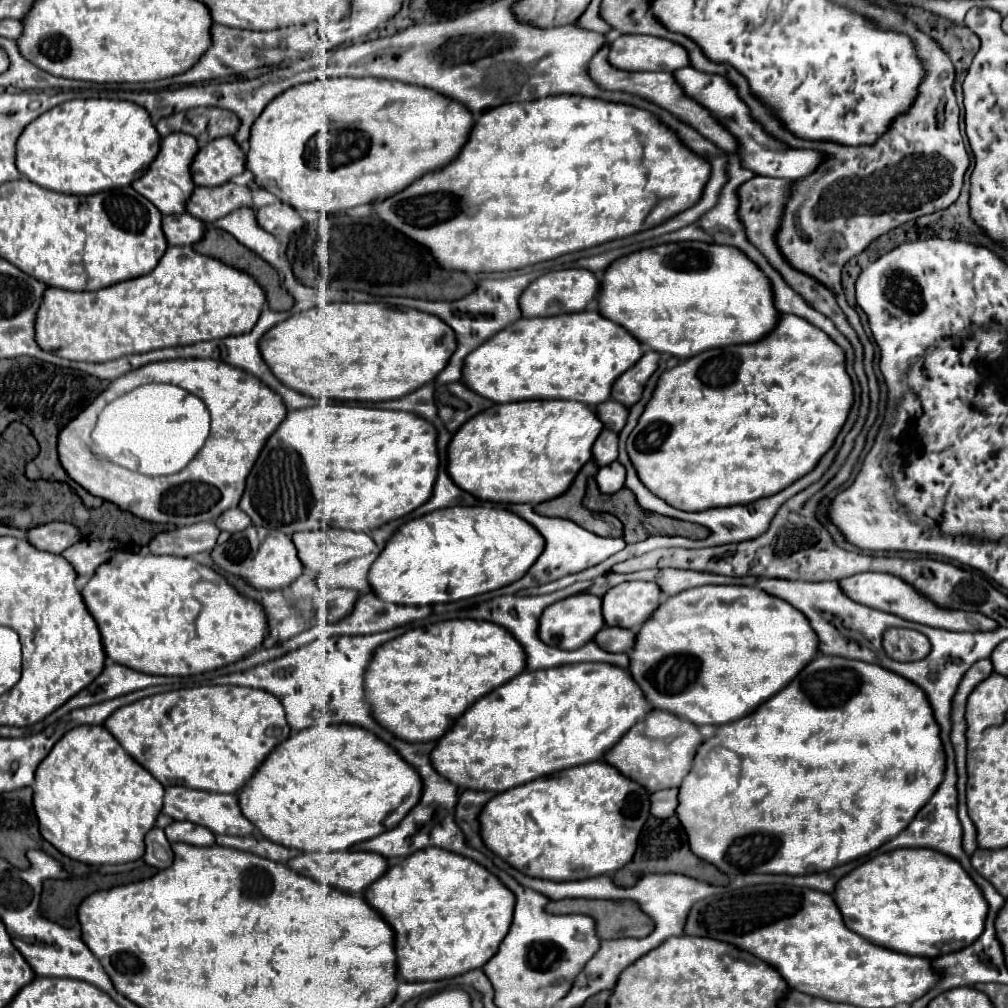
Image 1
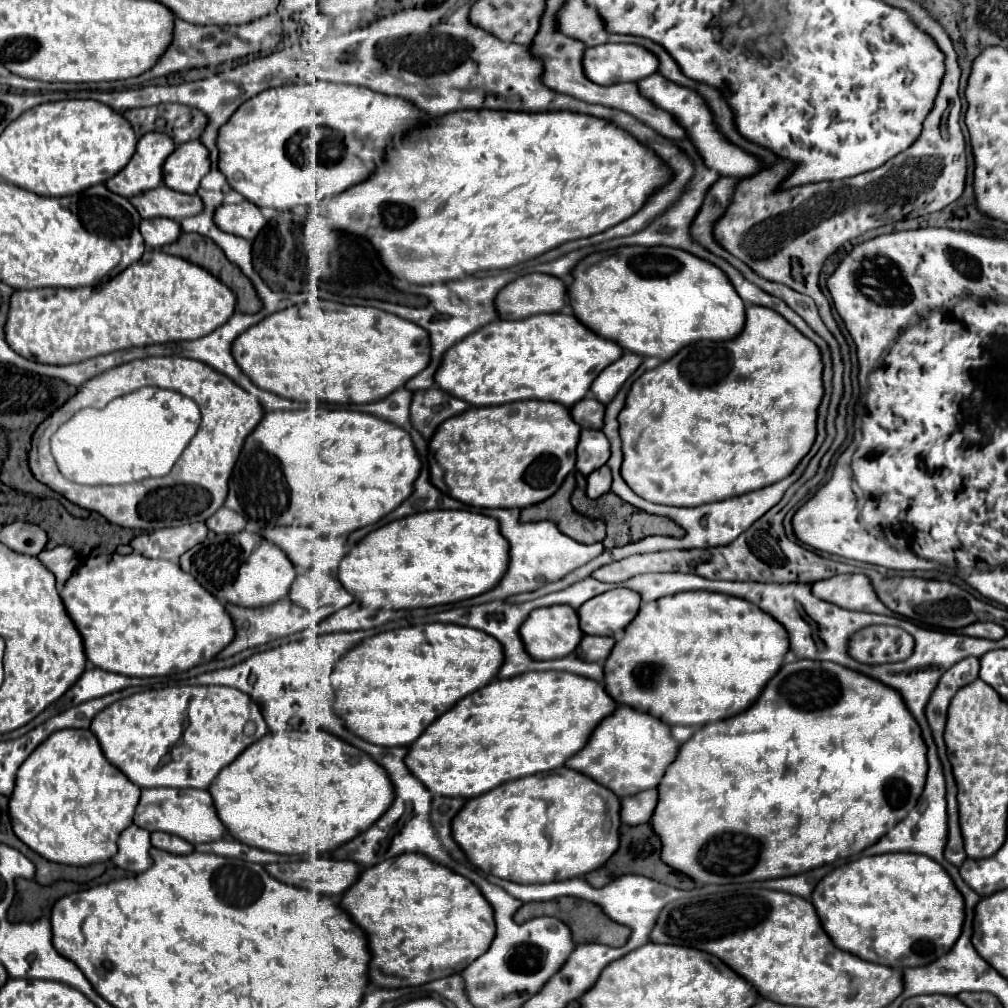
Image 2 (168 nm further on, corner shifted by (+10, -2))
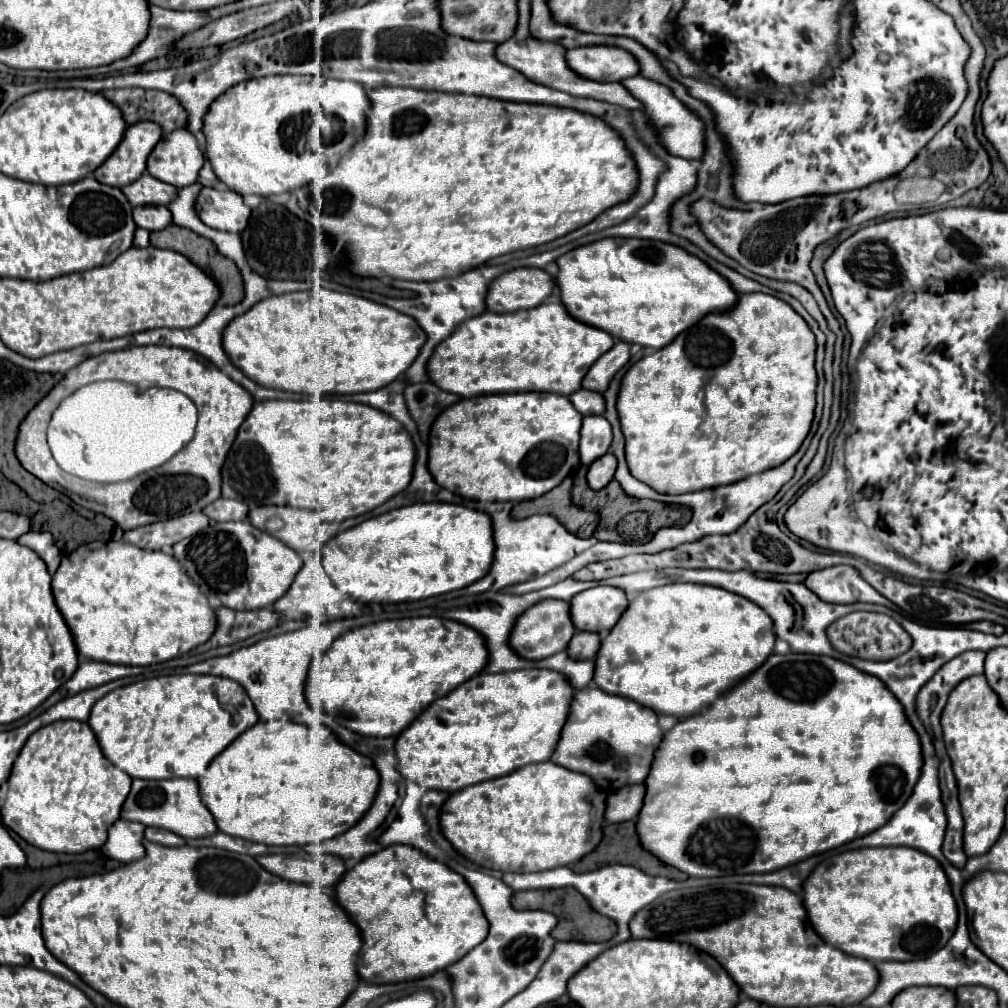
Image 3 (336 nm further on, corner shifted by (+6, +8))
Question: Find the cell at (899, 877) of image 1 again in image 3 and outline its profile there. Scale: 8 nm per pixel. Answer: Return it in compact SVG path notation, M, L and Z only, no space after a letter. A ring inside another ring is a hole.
M863 847L863 849L845 851L845 853L835 855L831 865L815 867L813 873L807 877L807 881L803 883L803 905L807 909L807 917L813 925L813 929L817 931L817 935L823 941L831 943L833 947L837 947L839 951L867 959L867 961L873 961L873 963L879 963L879 961L911 961L915 957L929 957L931 953L939 951L943 945L947 945L947 941L951 939L951 933L955 933L957 907L955 907L955 899L951 895L949 881L945 877L947 875L943 875L941 865L933 857L927 857L927 853L919 853L917 849L911 849L911 847Z

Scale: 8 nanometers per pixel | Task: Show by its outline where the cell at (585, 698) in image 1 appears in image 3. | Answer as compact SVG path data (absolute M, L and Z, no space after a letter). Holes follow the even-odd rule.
M523 669L507 673L481 673L433 701L407 729L395 739L395 757L399 773L421 789L459 791L463 787L507 775L523 765L547 761L559 741L575 689L561 673L549 669Z

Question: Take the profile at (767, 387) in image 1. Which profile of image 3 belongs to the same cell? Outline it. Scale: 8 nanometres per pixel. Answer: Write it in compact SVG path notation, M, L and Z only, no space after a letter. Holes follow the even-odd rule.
M745 293L739 297L735 307L731 307L729 311L705 315L697 325L679 333L667 347L655 351L653 355L639 359L623 375L621 391L617 397L617 411L619 411L621 431L625 435L625 455L627 455L627 465L631 469L631 475L651 485L659 493L677 495L677 493L719 487L723 483L729 485L743 477L749 477L759 471L767 471L771 467L781 465L801 447L803 439L807 437L811 429L813 409L815 409L815 387L817 387L817 373L815 373L813 363L815 363L815 335L811 333L803 317L797 315L785 301L779 301L765 293Z

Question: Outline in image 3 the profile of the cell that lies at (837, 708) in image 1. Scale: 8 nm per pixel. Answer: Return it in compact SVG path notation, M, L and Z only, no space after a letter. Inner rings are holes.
M799 653L769 655L759 669L755 669L727 693L717 697L705 711L681 719L671 731L663 735L663 741L655 751L649 775L645 779L647 793L637 817L637 835L645 851L649 851L667 865L677 867L689 877L771 873L791 863L803 861L811 855L835 849L885 825L913 793L915 781L919 779L919 765L923 765L923 757L919 753L919 737L911 729L907 717L903 717L903 707L899 705L899 701L895 701L895 697L891 697L891 693L883 689L883 683L877 677L859 673L859 669L851 669L851 665L839 663L833 657L815 657Z

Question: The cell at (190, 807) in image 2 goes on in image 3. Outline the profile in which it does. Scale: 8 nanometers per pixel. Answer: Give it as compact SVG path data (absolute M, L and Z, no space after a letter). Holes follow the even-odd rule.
M133 779L131 791L123 803L119 819L125 821L137 821L151 827L167 829L183 839L189 837L207 837L217 831L217 825L213 821L213 815L205 805L201 803L199 789L195 779L167 779L167 781L143 781Z

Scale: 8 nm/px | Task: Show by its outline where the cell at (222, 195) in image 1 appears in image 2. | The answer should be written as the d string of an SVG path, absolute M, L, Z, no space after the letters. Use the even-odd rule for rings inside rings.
M167 185L157 187L155 191L147 191L143 195L137 195L131 199L131 203L139 209L141 217L169 217L175 221L183 221L185 217L199 215L203 211L201 197L171 191Z

